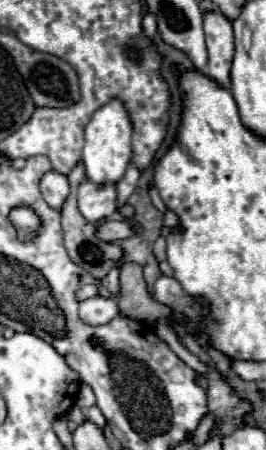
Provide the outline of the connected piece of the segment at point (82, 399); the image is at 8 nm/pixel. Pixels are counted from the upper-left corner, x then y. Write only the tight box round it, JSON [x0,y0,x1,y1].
[75,383,95,409]

